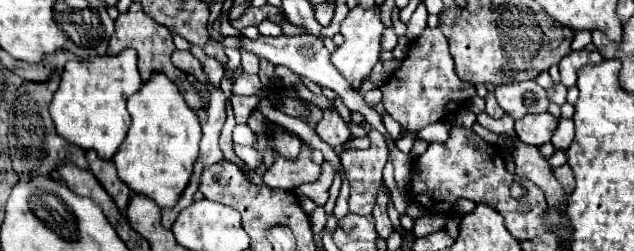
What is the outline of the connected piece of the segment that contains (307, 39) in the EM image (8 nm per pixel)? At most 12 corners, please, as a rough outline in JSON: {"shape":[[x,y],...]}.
{"shape":[[227,36],[225,48],[271,64],[337,92],[351,112],[387,136],[359,90],[329,62],[317,36]]}

